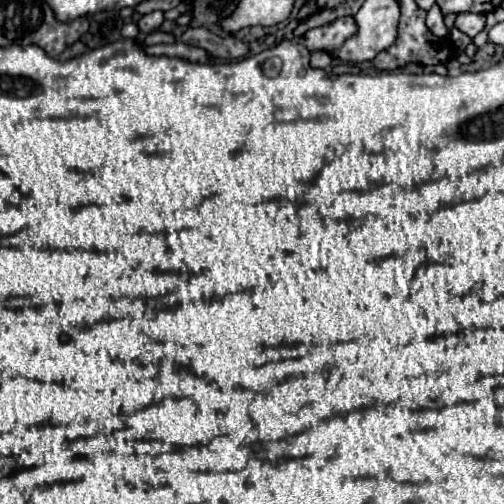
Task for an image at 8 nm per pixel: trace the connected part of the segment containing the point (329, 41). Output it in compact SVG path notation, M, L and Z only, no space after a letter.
M343 17L335 19L335 23L329 23L327 27L315 27L301 37L297 37L299 43L303 43L309 51L335 51L339 49L345 39L357 33L357 23L353 17Z

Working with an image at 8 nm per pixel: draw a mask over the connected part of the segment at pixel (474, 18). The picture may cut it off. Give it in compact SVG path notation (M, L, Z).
M459 13L455 19L455 27L469 37L475 37L479 31L485 29L485 15L477 13Z

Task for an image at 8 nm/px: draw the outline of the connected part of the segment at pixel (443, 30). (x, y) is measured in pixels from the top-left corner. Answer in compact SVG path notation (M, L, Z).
M435 5L431 7L431 11L427 11L427 27L437 35L437 37L447 37L447 27L443 23L443 13L441 9Z

